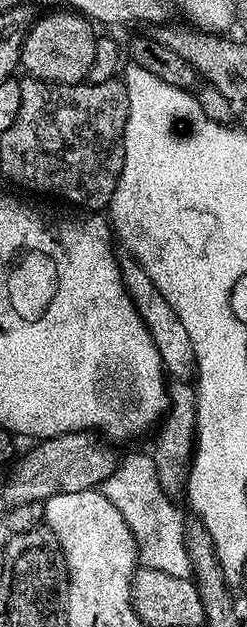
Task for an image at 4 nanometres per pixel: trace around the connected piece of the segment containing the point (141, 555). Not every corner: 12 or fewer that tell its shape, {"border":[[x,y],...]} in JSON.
{"border":[[144,454],[121,457],[102,492],[141,567],[193,577],[180,510]]}

